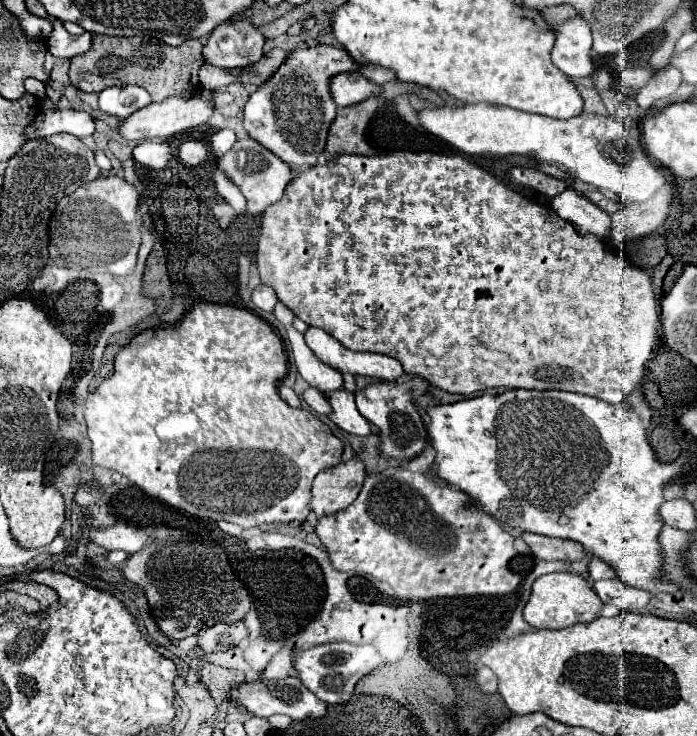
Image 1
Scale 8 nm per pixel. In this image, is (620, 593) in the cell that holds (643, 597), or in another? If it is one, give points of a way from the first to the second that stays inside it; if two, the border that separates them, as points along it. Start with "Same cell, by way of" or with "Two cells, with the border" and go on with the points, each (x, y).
Same cell, by way of (632, 594)

